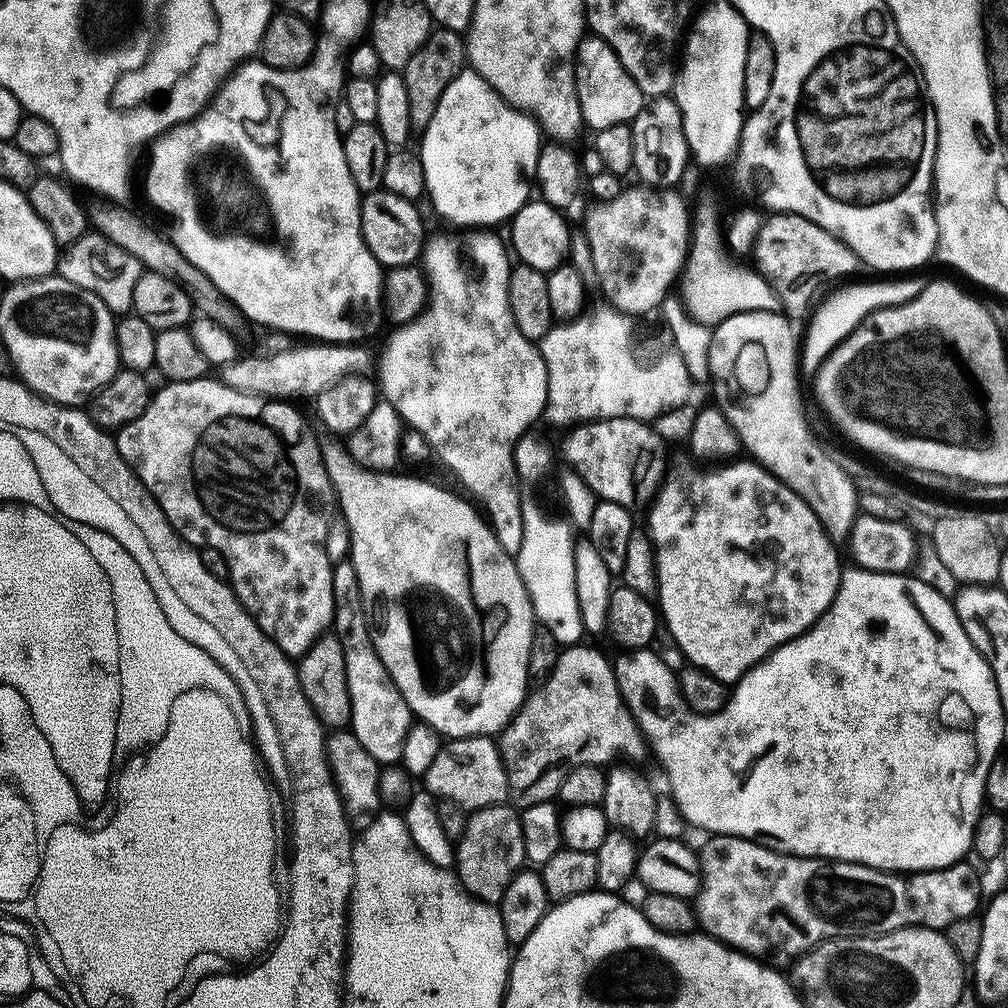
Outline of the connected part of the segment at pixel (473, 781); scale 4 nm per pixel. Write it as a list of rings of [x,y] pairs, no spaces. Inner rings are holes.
[[[482,735],[449,739],[422,775],[422,782],[434,797],[450,798],[465,810],[490,807],[509,799],[508,779],[497,741]]]

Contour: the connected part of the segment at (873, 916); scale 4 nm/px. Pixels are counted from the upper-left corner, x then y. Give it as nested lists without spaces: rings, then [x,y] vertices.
[[[712,834],[705,840],[708,841],[705,842],[704,849],[699,849],[698,852],[699,888],[694,895],[694,913],[699,927],[707,935],[719,940],[722,944],[728,945],[730,948],[736,949],[737,952],[743,952],[745,956],[753,958],[773,956],[777,960],[777,962],[775,961],[777,965],[784,963],[787,965],[824,940],[834,940],[838,936],[885,936],[886,933],[899,928],[914,928],[917,926],[945,930],[952,923],[958,922],[959,919],[975,917],[982,904],[979,888],[980,877],[977,869],[976,871],[972,869],[968,862],[952,864],[948,868],[933,868],[926,872],[914,872],[903,876],[895,872],[882,872],[878,868],[867,868],[864,864],[848,864],[844,860],[822,860],[815,856],[786,856],[776,852],[773,848],[766,848],[763,844],[755,844],[753,840],[743,840],[737,836]]]

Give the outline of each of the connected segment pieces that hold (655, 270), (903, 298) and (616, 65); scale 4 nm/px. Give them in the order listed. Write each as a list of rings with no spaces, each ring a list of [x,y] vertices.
[[[656,186],[639,187],[625,187],[618,198],[596,200],[593,208],[591,205],[582,217],[582,233],[589,243],[590,255],[594,260],[599,291],[608,299],[605,301],[611,307],[632,318],[637,318],[643,312],[655,313],[671,293],[668,291],[671,288],[673,291],[688,257],[690,237],[690,208],[688,204],[684,205],[683,198],[676,190],[661,190]]]
[[[920,274],[913,280],[908,278],[884,278],[881,284],[852,284],[849,288],[840,288],[820,309],[811,313],[807,321],[808,333],[802,336],[802,356],[813,362],[819,362],[831,353],[845,340],[852,331],[865,320],[871,312],[876,312],[879,308],[892,308],[896,304],[905,304],[907,300],[912,300],[924,289],[925,277]]]
[[[591,34],[585,35],[576,51],[576,89],[580,103],[580,119],[592,130],[606,126],[631,124],[632,119],[642,111],[646,98],[638,90],[638,82],[626,74],[626,66],[618,62],[618,54],[601,38]]]

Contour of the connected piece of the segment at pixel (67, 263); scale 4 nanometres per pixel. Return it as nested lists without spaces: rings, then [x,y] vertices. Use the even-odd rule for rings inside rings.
[[[88,232],[67,247],[58,261],[60,276],[102,298],[104,305],[116,316],[127,315],[131,311],[134,284],[143,271],[143,265],[140,265],[135,258],[109,243],[97,232]]]

